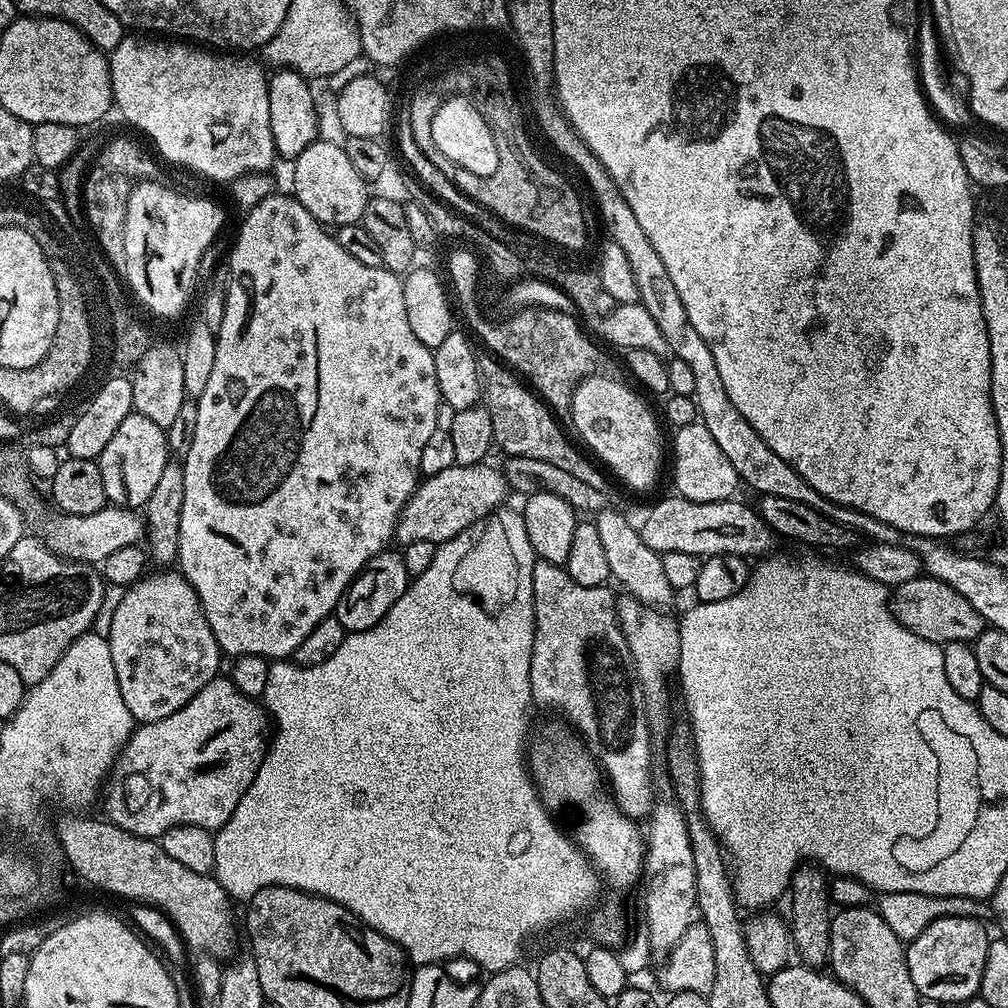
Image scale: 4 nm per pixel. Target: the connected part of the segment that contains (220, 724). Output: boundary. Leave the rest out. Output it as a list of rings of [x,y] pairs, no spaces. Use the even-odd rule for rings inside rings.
[[[217,678],[212,680],[206,686],[202,686],[202,690],[198,690],[198,694],[194,694],[194,698],[190,698],[190,702],[186,702],[186,706],[182,706],[182,710],[178,710],[158,722],[140,724],[133,731],[131,738],[124,743],[123,750],[116,757],[116,763],[113,764],[112,771],[107,777],[106,795],[103,797],[103,800],[105,799],[105,813],[103,812],[103,815],[111,823],[117,824],[123,832],[129,832],[135,836],[147,836],[149,838],[159,838],[163,832],[179,824],[193,824],[194,826],[202,826],[209,830],[218,829],[228,821],[230,814],[234,814],[234,806],[238,806],[238,802],[242,798],[242,794],[246,794],[250,782],[254,782],[254,774],[258,770],[258,766],[262,766],[264,756],[268,752],[269,743],[270,717],[267,711],[253,697],[239,692],[231,679],[224,678],[223,680],[223,678]]]

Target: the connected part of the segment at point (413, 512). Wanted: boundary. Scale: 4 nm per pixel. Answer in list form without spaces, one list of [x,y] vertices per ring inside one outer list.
[[[486,462],[472,465],[449,465],[434,473],[433,476],[425,475],[416,485],[414,494],[408,499],[396,520],[394,540],[397,545],[403,546],[410,542],[434,542],[439,546],[446,541],[457,539],[475,527],[477,521],[484,519],[492,511],[497,511],[507,501],[505,498],[507,494],[510,494],[510,487],[497,467],[494,469]]]

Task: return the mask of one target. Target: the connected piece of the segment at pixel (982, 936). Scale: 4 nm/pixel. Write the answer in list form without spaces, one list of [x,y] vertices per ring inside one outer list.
[[[938,917],[910,941],[906,948],[910,978],[914,978],[923,999],[960,1006],[979,993],[990,943],[990,935],[983,927],[981,921],[970,917]]]

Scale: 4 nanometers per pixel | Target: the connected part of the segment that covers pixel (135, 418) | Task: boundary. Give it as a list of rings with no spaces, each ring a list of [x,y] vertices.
[[[135,410],[120,423],[118,430],[114,430],[114,438],[110,438],[98,461],[109,505],[143,509],[162,470],[170,462],[168,435],[166,429],[158,426],[158,422],[150,422],[150,418]]]

